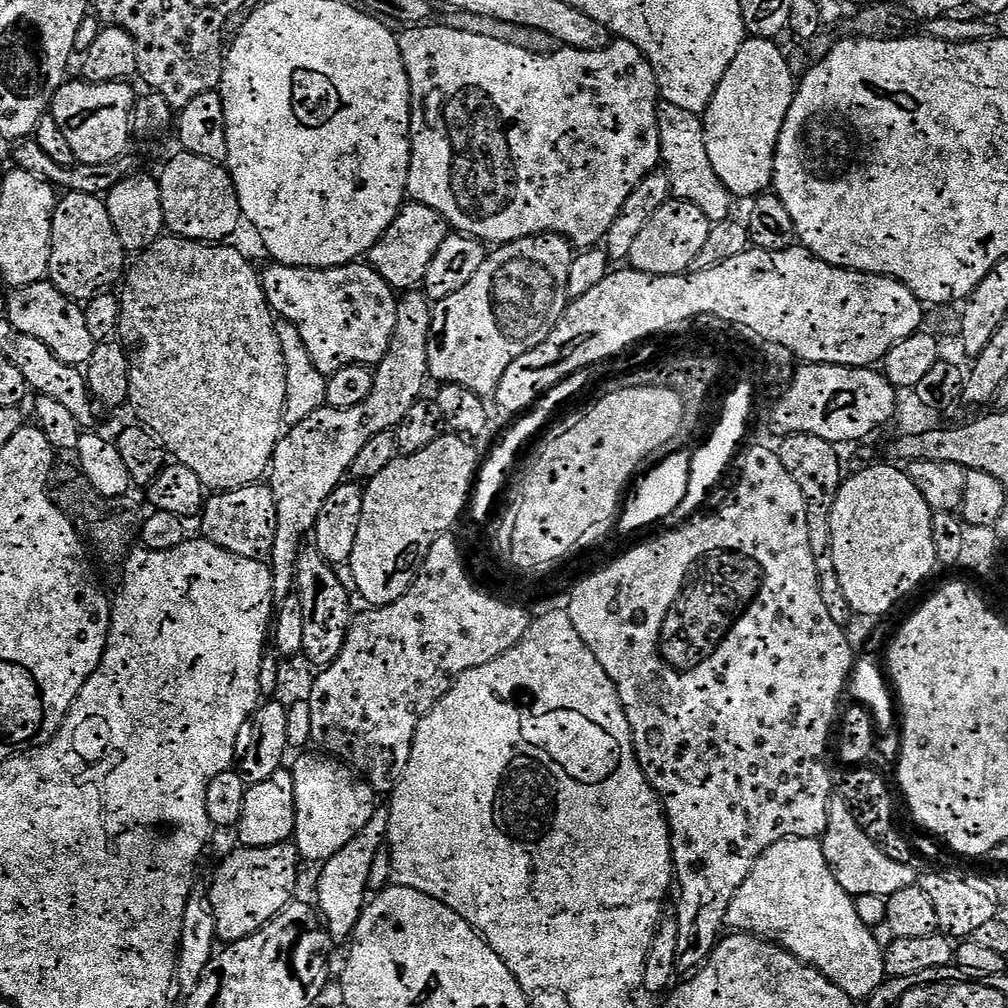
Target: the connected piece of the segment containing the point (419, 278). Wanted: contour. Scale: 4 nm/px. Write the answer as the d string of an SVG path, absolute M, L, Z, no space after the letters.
M405 203L396 215L396 221L384 231L384 236L368 253L367 263L393 290L415 289L423 285L426 270L430 270L430 262L434 254L438 254L438 246L442 246L445 235L444 219L430 210L430 206Z

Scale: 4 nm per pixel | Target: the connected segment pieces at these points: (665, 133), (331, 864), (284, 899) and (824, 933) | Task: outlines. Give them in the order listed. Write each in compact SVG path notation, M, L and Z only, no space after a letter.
M666 103L659 105L656 117L660 131L660 158L665 165L668 163L666 175L671 195L698 206L698 210L702 210L702 214L706 214L710 221L729 219L733 215L734 197L726 190L726 186L722 186L718 174L714 174L714 166L710 166L710 154L706 154L704 141L703 119L695 112L678 110L678 106Z
M377 807L376 813L362 826L362 830L338 854L323 861L320 881L316 884L316 900L318 911L328 929L328 935L337 941L347 941L355 930L356 924L363 914L368 896L368 879L372 876L372 867L376 864L376 855L380 847L385 847L388 839L387 807Z
M285 842L282 844L275 844L269 848L246 848L243 846L237 847L237 852L232 852L220 864L220 869L216 872L216 877L212 880L212 889L206 892L207 903L210 905L211 913L216 923L216 930L221 941L231 942L233 940L241 940L250 934L254 934L259 928L264 928L274 919L274 917L284 909L287 904L293 903L294 896L292 891L296 888L296 864L298 865L298 853L291 843Z
M798 838L778 842L759 856L746 882L738 886L736 897L728 903L726 920L741 933L775 942L788 955L795 956L801 964L821 972L853 1002L864 1002L885 983L884 948L876 941L875 934L864 925L856 904L857 901L846 890L842 890L842 886L838 886L826 862L823 843L819 839Z

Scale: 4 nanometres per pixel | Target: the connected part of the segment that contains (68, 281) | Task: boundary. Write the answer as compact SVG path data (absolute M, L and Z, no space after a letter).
M65 191L57 199L52 219L52 249L50 250L50 266L47 275L50 283L71 300L87 302L93 296L111 289L111 284L116 279L119 281L125 275L126 263L124 264L124 259L126 259L126 253L110 222L107 203L100 196Z

